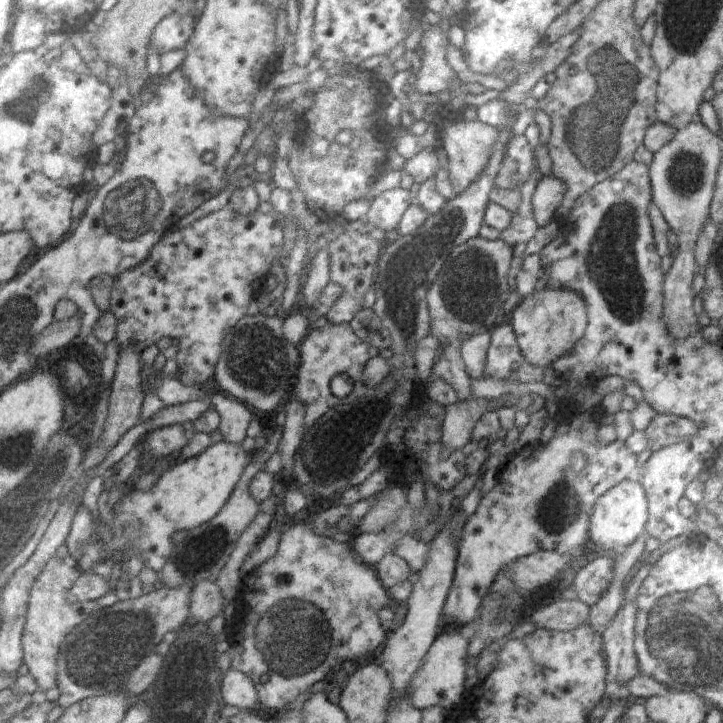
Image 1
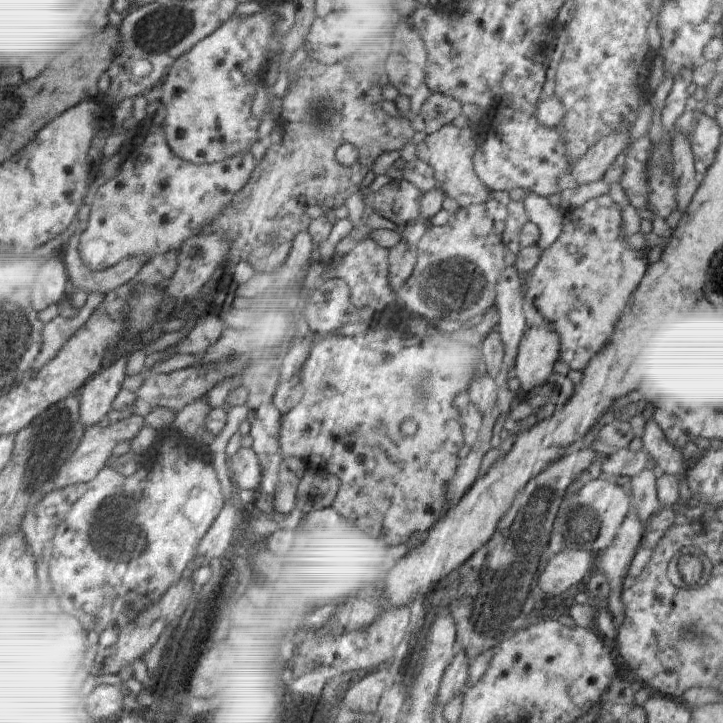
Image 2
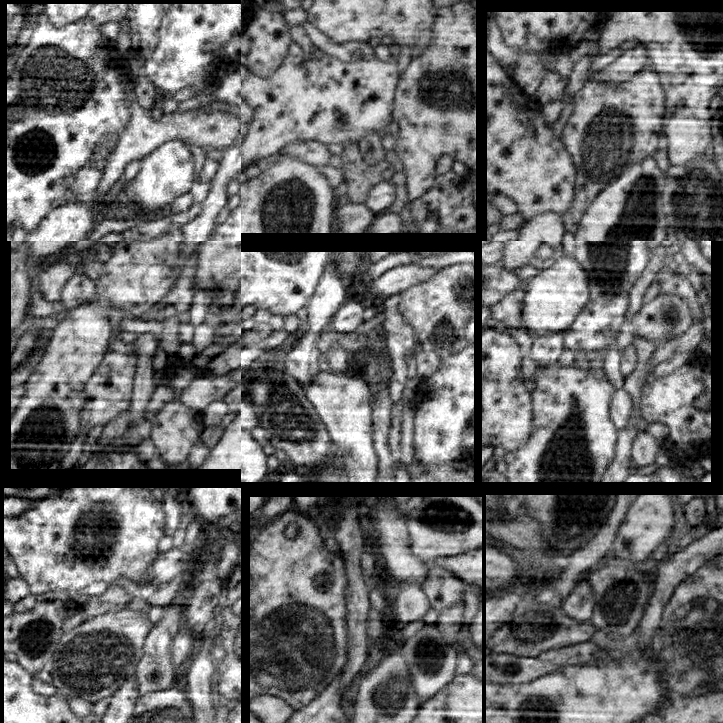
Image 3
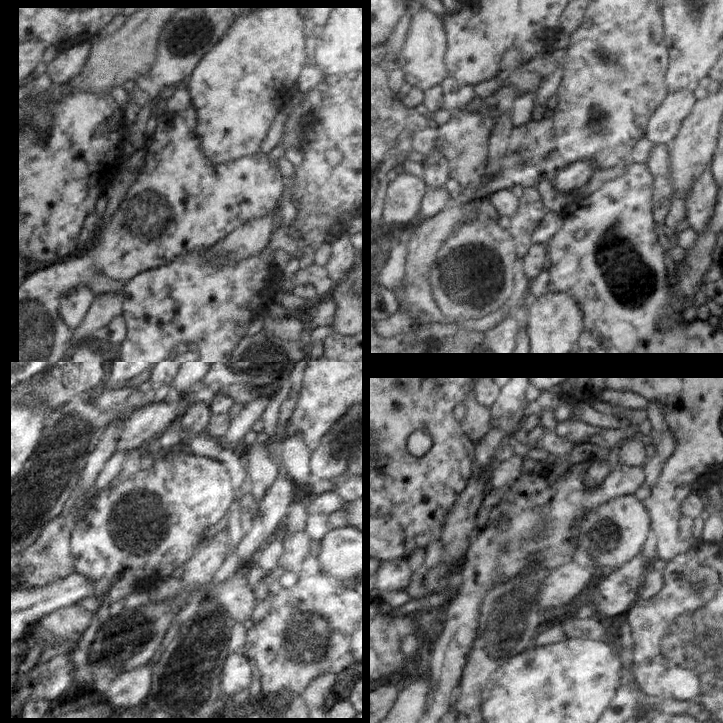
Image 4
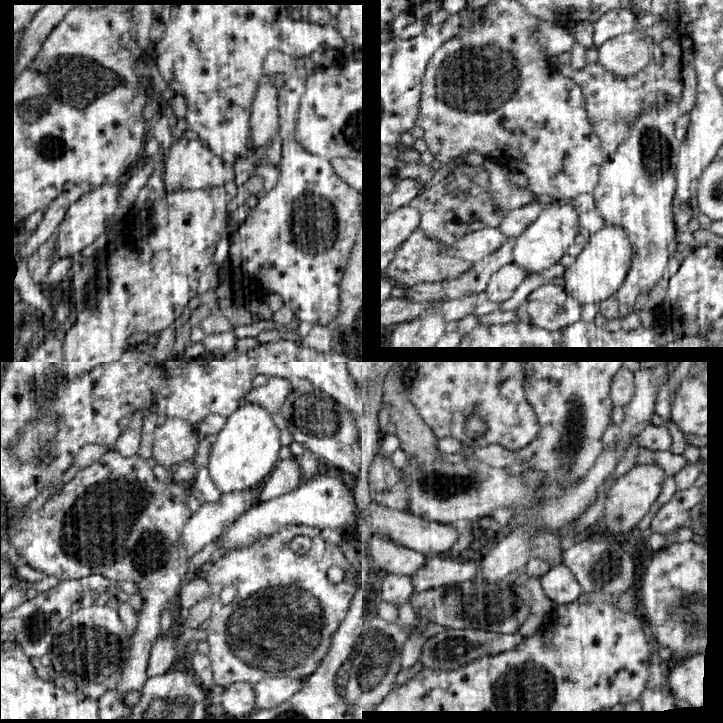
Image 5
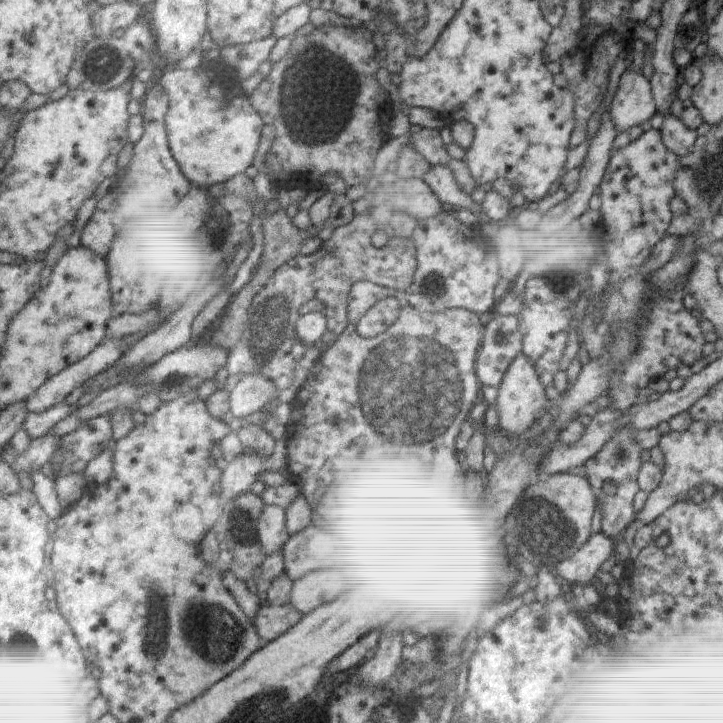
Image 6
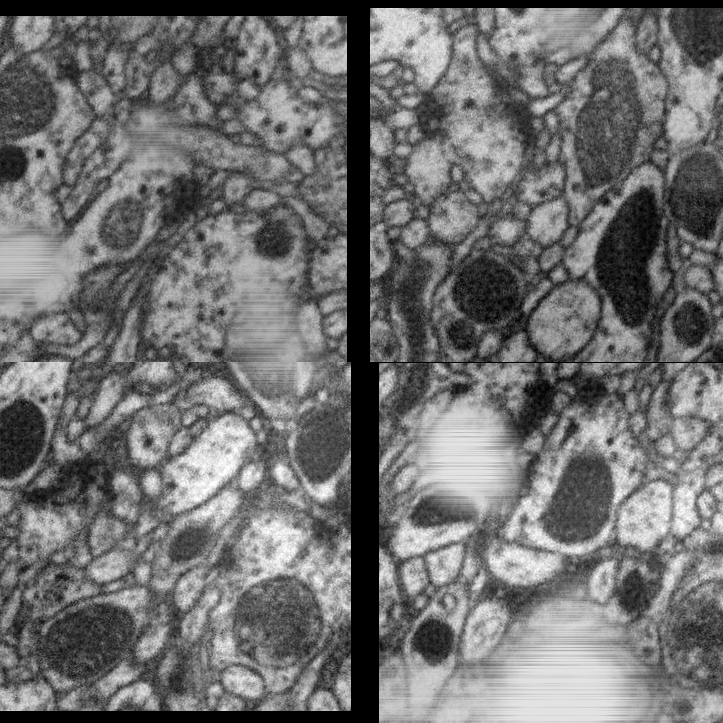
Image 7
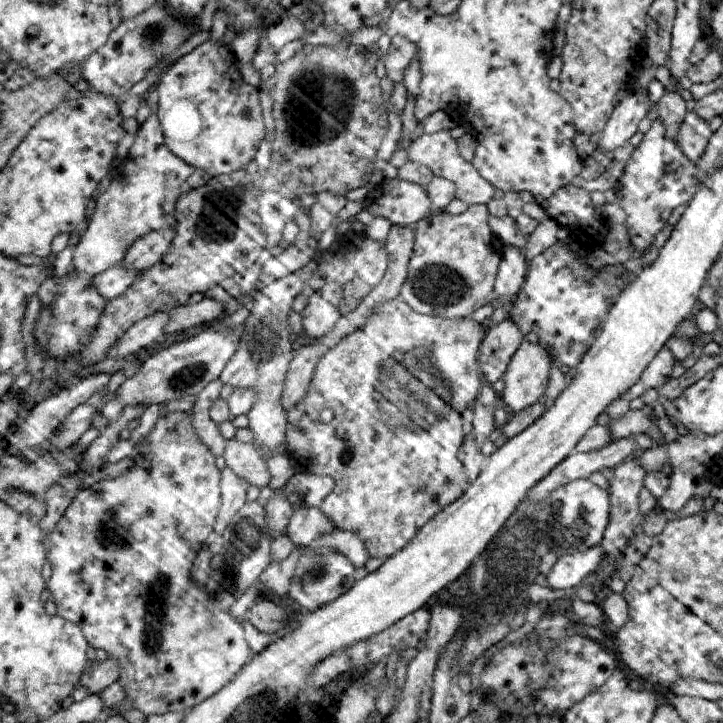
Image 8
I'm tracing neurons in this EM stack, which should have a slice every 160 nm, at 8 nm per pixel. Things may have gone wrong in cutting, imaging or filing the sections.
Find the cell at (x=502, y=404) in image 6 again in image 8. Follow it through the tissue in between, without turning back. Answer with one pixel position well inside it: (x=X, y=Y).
(x=526, y=380)

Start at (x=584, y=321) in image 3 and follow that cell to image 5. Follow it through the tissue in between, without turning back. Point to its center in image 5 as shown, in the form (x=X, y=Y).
(x=636, y=189)

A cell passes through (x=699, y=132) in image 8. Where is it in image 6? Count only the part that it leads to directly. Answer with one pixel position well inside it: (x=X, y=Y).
(x=678, y=138)

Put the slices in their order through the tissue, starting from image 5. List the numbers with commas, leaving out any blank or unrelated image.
5, 3, 7, 1, 4, 2, 8, 6

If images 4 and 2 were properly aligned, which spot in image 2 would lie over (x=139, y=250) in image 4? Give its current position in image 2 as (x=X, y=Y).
(x=121, y=243)

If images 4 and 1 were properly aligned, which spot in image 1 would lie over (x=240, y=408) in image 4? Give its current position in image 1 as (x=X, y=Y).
(x=230, y=413)

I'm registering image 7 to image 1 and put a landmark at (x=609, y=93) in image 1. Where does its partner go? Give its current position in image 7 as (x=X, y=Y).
(x=617, y=101)

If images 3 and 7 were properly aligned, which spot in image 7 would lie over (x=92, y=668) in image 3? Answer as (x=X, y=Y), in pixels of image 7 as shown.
(x=78, y=650)

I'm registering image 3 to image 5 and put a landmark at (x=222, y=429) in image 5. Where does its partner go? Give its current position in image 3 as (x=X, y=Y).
(x=232, y=421)

